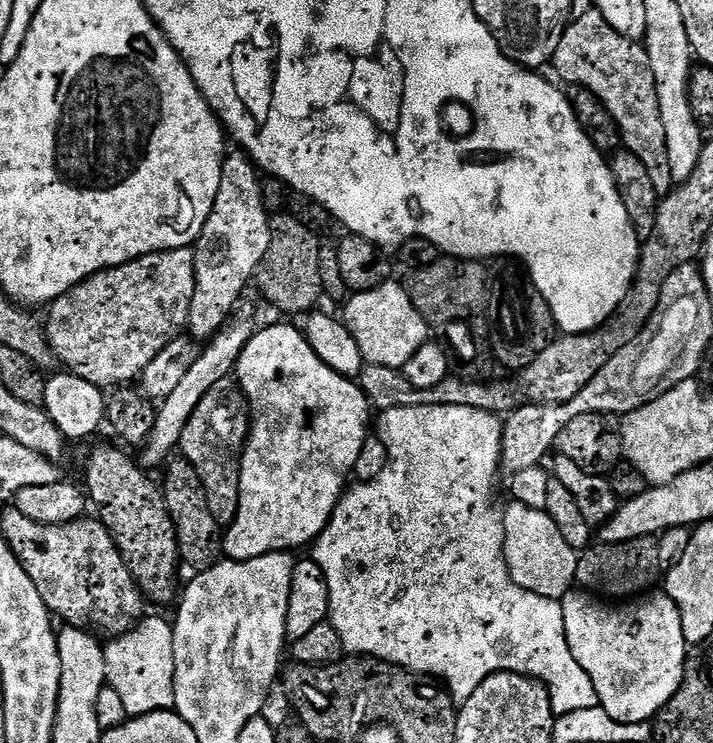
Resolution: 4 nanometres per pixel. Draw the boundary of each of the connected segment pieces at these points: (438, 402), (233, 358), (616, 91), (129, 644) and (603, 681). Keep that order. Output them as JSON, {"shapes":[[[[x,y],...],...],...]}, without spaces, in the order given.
{"shapes":[[[[365,363],[361,368],[358,377],[360,388],[364,392],[364,396],[368,399],[369,405],[373,409],[383,410],[386,408],[401,408],[402,406],[470,406],[477,408],[483,412],[490,412],[493,414],[507,414],[517,407],[518,396],[508,384],[488,384],[492,382],[481,382],[476,378],[461,378],[459,375],[449,375],[447,380],[438,382],[438,386],[430,386],[429,388],[416,388],[404,376],[403,371],[398,368],[391,368],[390,366],[378,366],[377,364]]],[[[237,315],[235,319],[224,325],[210,342],[203,345],[202,351],[197,355],[194,366],[186,370],[186,375],[182,377],[182,382],[178,382],[178,387],[174,389],[174,394],[166,398],[160,405],[160,413],[155,413],[152,420],[152,435],[148,437],[143,445],[144,453],[138,456],[139,463],[145,469],[159,469],[173,455],[176,443],[184,436],[184,431],[189,431],[193,416],[196,415],[196,407],[202,402],[202,398],[218,382],[228,380],[235,373],[236,363],[242,354],[244,347],[250,342],[253,332],[257,331],[258,324],[246,317]]],[[[595,6],[589,7],[589,12],[584,12],[576,21],[565,27],[562,38],[552,55],[551,67],[556,67],[556,72],[565,80],[565,85],[585,88],[606,106],[612,121],[620,129],[620,138],[623,147],[636,155],[652,174],[662,168],[664,160],[664,147],[666,146],[666,130],[662,126],[662,110],[658,110],[658,92],[654,86],[654,74],[648,65],[648,51],[643,43],[628,40],[618,34],[602,18],[602,14]]],[[[145,615],[127,632],[109,639],[104,649],[107,687],[118,690],[129,717],[162,712],[174,705],[174,644],[172,624],[160,616]]],[[[573,590],[560,601],[566,622],[566,642],[570,646],[570,654],[574,654],[574,662],[578,662],[578,666],[586,670],[590,682],[594,682],[594,690],[600,699],[599,707],[610,718],[623,724],[651,721],[666,706],[666,702],[670,702],[684,677],[684,663],[690,645],[682,634],[682,618],[678,606],[666,594],[651,596],[644,598],[649,600],[624,602],[617,606],[583,590]]]]}

